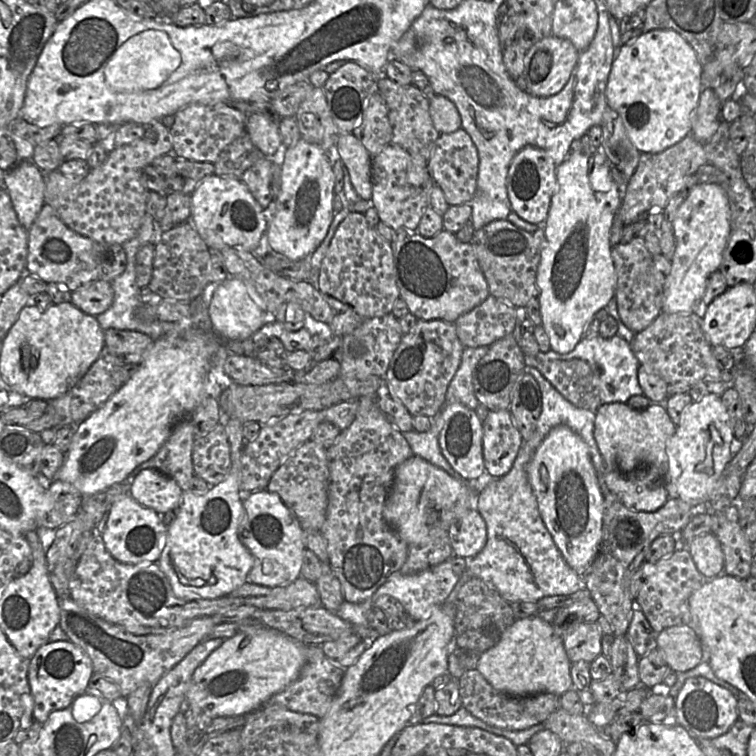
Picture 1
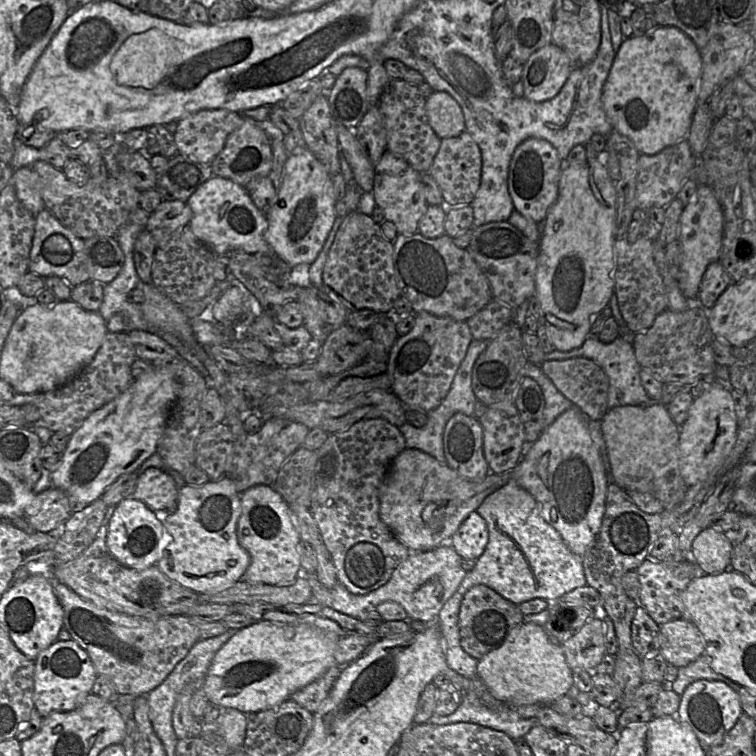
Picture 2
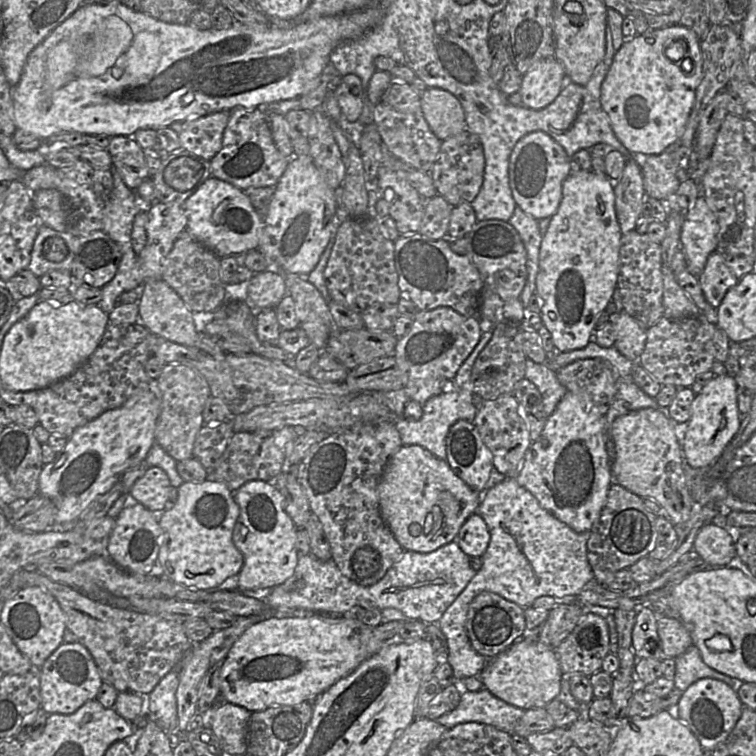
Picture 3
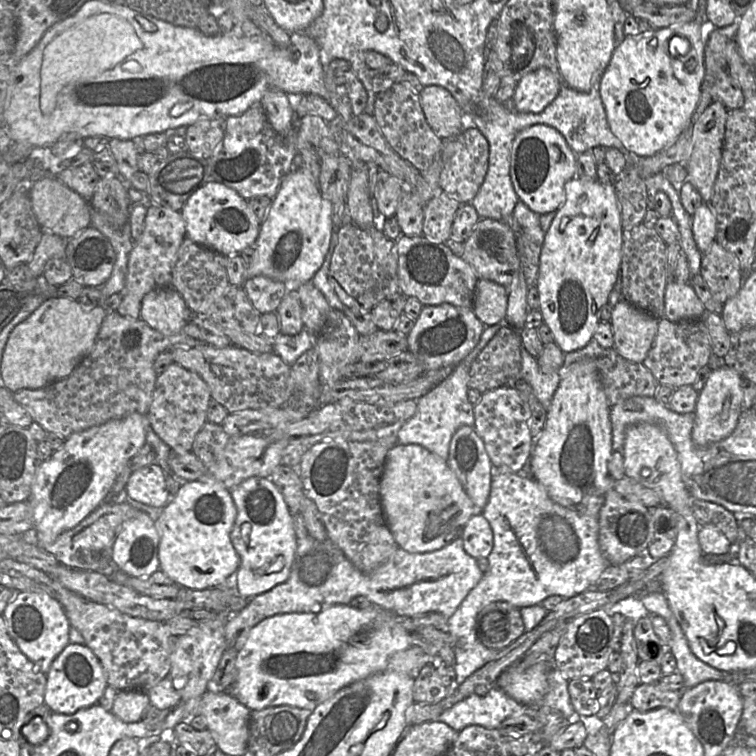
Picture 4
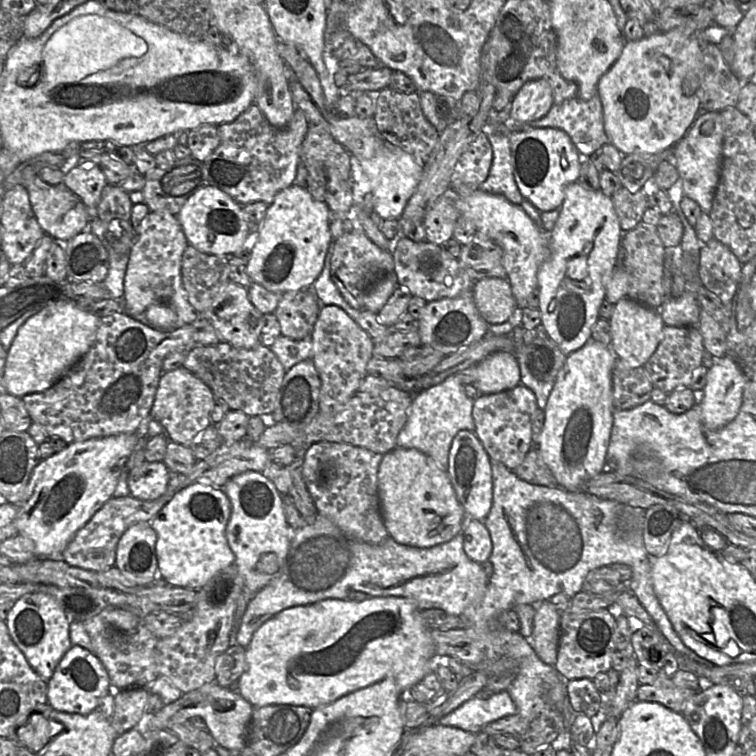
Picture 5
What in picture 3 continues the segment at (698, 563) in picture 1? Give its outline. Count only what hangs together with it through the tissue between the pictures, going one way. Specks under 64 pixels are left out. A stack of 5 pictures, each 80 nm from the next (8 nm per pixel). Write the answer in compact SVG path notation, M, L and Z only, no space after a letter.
M707 523L697 533L693 550L707 564L713 567L725 567L735 557L734 538L724 528Z

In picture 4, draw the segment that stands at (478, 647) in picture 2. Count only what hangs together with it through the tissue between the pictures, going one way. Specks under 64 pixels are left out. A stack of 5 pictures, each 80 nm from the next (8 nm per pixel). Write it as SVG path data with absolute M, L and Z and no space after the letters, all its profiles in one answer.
M508 602L487 605L475 622L477 639L485 647L501 651L525 632L520 609Z

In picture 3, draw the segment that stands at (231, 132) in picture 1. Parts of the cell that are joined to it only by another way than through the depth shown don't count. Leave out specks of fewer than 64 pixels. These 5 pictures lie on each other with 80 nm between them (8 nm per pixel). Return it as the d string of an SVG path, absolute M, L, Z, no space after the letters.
M220 111L183 121L183 130L179 133L182 148L211 161L222 148L230 114L231 111Z

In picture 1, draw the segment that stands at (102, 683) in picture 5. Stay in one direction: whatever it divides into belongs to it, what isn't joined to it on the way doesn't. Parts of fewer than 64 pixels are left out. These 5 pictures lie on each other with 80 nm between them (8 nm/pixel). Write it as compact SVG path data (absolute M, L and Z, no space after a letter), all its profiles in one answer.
M71 641L42 645L30 659L28 668L28 682L34 700L34 720L44 724L52 712L68 708L77 696L88 689L93 674L91 659Z

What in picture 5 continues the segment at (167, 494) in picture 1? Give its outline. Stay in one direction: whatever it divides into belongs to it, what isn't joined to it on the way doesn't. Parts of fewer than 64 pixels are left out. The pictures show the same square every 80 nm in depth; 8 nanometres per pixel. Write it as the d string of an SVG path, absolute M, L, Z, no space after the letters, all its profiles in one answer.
M144 460L128 473L129 495L139 500L153 501L166 492L168 477L169 469L163 461Z

